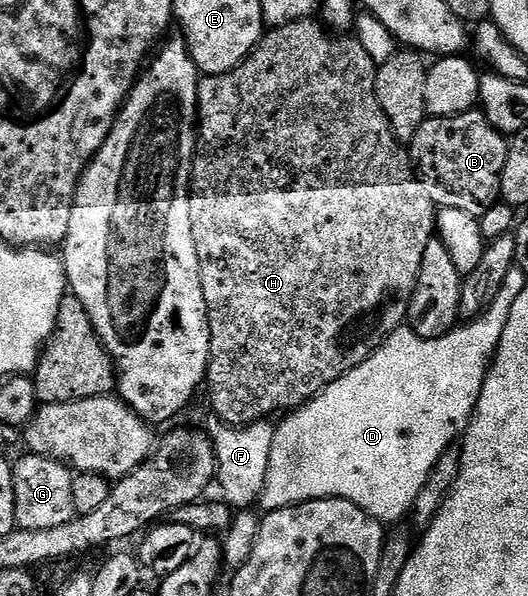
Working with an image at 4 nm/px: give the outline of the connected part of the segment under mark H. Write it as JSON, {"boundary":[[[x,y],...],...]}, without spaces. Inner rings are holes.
{"boundary":[[[310,17],[285,26],[271,27],[252,49],[252,55],[238,64],[238,68],[200,79],[198,137],[190,187],[190,224],[194,232],[194,248],[198,248],[202,296],[206,296],[210,324],[206,391],[215,417],[229,426],[249,426],[252,422],[271,419],[271,414],[283,415],[299,410],[307,399],[321,394],[330,383],[365,362],[395,330],[405,325],[412,290],[422,268],[422,255],[426,252],[426,244],[430,244],[436,234],[438,207],[430,200],[420,181],[411,153],[392,131],[386,112],[382,112],[382,104],[378,104],[378,96],[374,92],[377,65],[370,52],[362,48],[359,38],[333,36],[323,21]]]}

